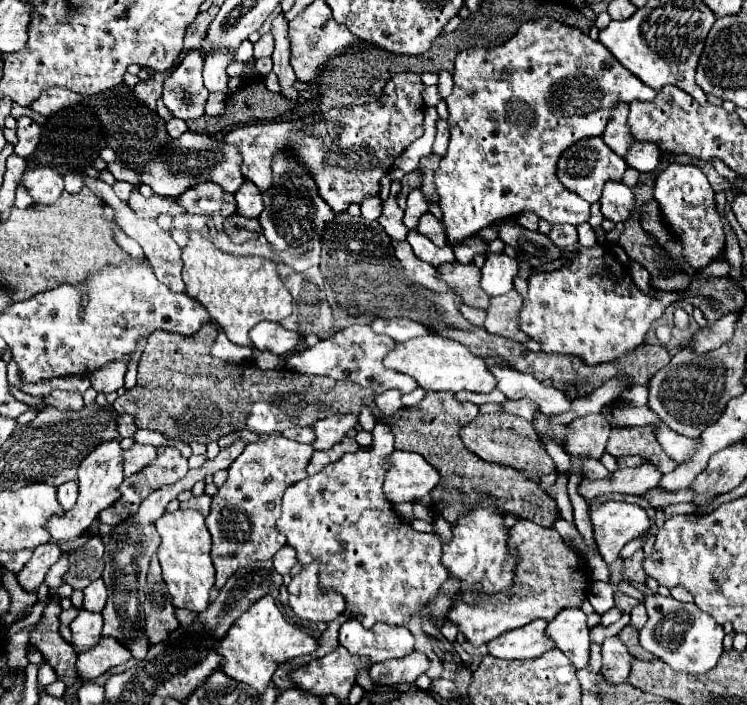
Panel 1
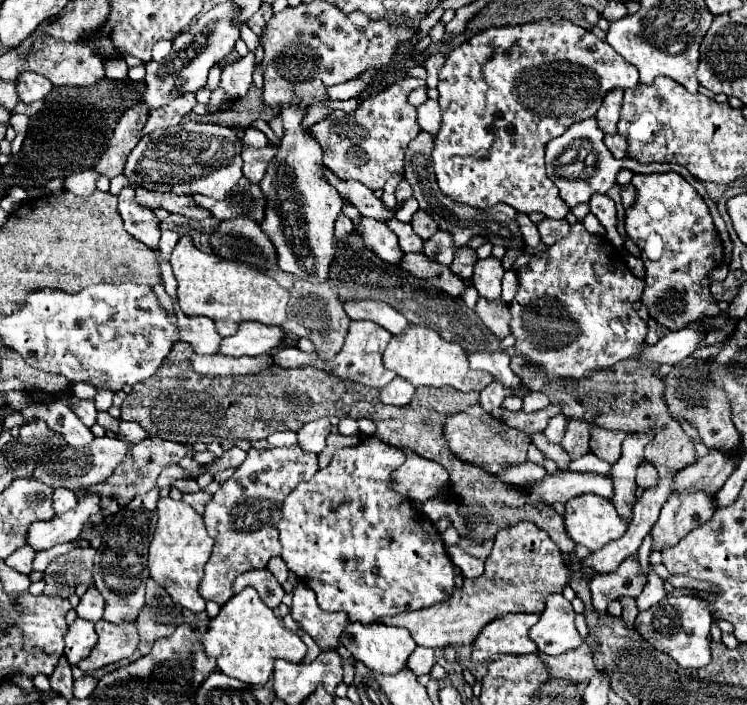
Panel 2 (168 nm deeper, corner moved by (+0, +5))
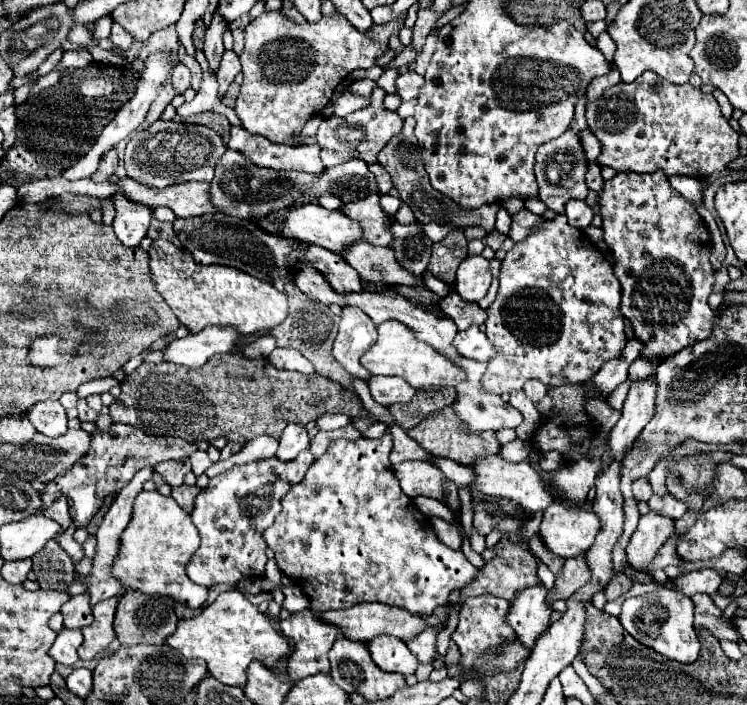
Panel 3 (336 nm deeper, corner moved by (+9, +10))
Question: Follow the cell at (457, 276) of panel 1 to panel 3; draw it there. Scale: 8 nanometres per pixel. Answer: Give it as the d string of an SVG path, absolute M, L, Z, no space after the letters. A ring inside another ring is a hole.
M356 242L344 248L342 258L358 272L362 282L372 284L422 284L422 276L412 276L410 272L404 272L400 264L396 264L396 258L392 256L390 248L372 246L368 242Z

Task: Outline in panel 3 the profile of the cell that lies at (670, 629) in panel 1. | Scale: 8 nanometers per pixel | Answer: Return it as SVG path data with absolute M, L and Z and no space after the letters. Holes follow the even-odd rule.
M658 588L654 592L636 596L636 598L626 598L622 604L622 614L618 616L620 624L624 630L634 636L640 644L652 648L654 652L682 662L682 664L692 664L698 658L700 652L700 642L694 632L694 604L688 596L684 596L678 590L670 588Z

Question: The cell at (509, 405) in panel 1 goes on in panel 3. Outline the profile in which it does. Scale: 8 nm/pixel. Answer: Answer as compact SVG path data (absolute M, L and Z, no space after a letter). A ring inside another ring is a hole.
M528 380L528 382L524 384L524 392L526 392L526 396L528 396L532 402L540 402L540 400L546 396L548 386L544 386L540 380Z

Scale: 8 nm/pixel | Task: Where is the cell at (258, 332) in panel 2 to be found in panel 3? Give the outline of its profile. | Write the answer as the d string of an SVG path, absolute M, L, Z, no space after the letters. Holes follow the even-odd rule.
M208 326L198 334L174 338L164 348L164 362L180 364L186 368L200 368L214 354L228 354L240 336L234 328Z

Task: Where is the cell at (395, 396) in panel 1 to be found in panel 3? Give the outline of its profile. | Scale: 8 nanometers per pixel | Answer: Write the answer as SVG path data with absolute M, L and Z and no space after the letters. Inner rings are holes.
M372 376L368 380L372 398L382 404L390 406L396 402L410 402L416 390L404 378L386 378L386 376Z

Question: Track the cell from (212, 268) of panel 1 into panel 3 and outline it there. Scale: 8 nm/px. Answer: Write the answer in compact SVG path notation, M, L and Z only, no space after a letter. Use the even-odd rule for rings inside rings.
M154 240L148 256L156 290L190 332L200 332L206 326L218 324L232 326L238 334L256 334L272 330L286 318L286 294L278 292L272 284L264 284L236 268L196 264L188 250L176 248L168 240Z

